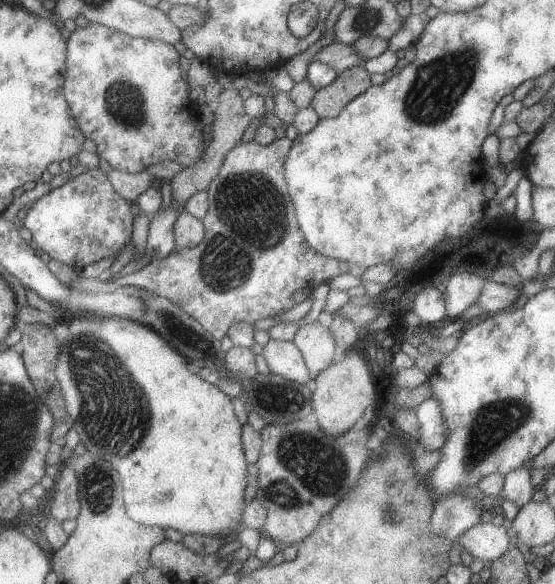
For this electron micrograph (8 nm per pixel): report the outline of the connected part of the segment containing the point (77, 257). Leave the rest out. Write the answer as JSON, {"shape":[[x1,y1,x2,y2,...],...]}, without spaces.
{"shape":[[95,168,36,200,26,214,24,227,32,233,31,244,37,251,45,251,51,258,81,271,103,257,115,257,132,240,135,220,131,206,115,191,108,173]]}

